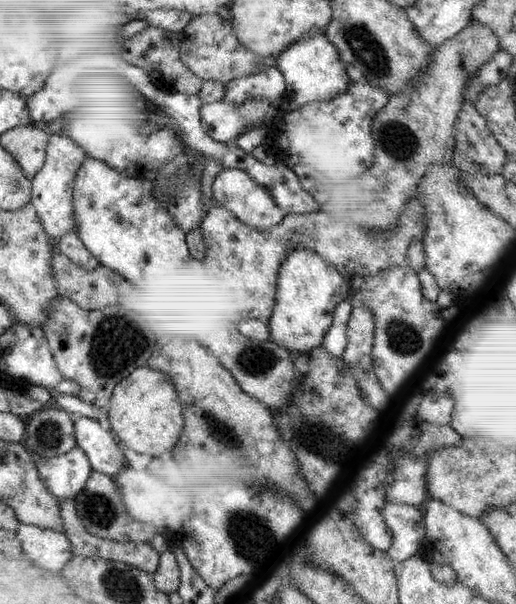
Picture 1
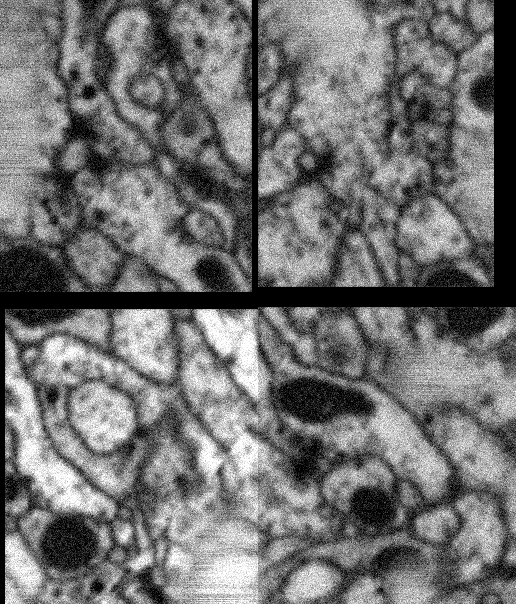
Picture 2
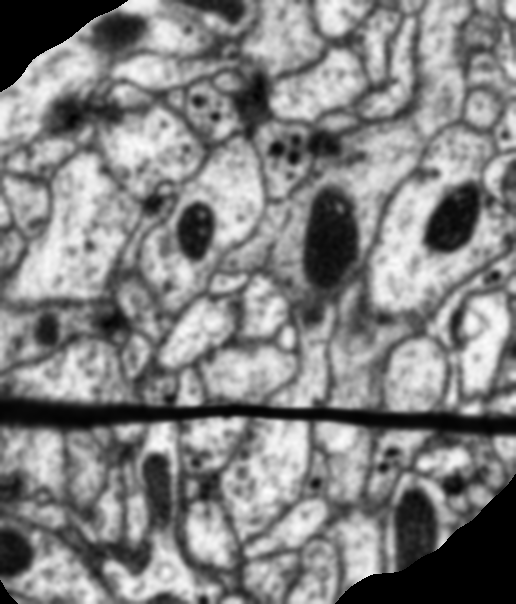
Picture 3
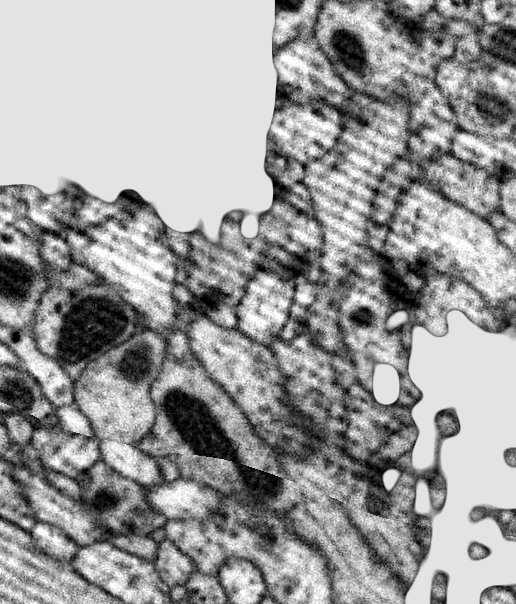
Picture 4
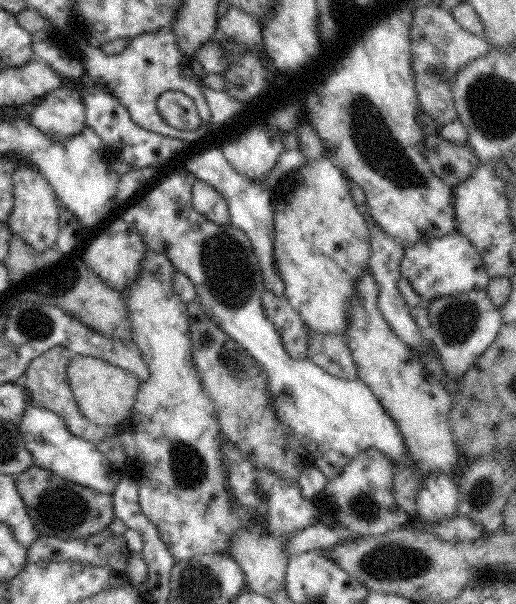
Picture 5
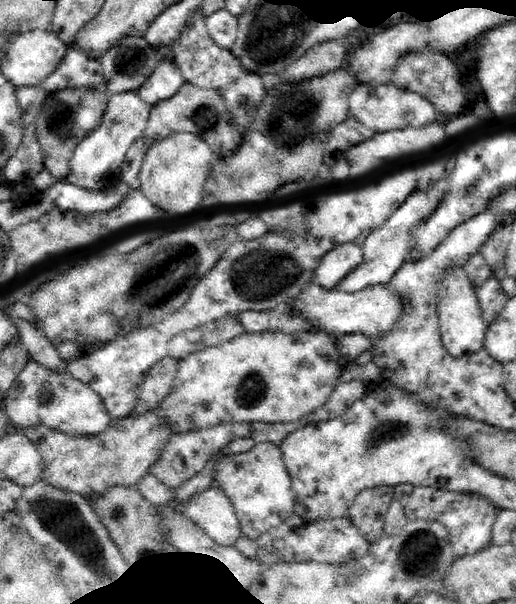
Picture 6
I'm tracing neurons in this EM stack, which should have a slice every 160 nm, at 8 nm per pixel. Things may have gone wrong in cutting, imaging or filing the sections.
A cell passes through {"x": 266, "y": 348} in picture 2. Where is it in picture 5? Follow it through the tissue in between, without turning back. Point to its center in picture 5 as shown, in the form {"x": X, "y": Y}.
{"x": 293, "y": 332}

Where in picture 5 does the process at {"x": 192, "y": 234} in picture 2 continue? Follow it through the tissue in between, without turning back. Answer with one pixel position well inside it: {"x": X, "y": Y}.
{"x": 208, "y": 203}

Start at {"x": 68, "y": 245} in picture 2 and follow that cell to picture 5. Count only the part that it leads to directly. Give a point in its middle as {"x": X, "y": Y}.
{"x": 112, "y": 249}

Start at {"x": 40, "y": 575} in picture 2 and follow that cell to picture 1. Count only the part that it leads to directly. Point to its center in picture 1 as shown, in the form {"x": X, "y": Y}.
{"x": 63, "y": 476}

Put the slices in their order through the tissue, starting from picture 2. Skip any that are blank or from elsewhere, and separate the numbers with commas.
2, 5, 6, 3, 1, 4

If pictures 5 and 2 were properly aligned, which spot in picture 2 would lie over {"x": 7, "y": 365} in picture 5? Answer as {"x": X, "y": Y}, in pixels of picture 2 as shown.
{"x": 15, "y": 400}

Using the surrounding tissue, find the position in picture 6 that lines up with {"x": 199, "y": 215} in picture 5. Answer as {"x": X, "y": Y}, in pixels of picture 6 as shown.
{"x": 327, "y": 241}

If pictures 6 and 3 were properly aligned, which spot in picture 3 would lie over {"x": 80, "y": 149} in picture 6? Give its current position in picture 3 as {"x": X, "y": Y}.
{"x": 509, "y": 338}

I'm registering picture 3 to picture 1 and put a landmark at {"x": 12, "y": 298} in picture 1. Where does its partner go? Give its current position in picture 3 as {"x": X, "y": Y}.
{"x": 395, "y": 497}

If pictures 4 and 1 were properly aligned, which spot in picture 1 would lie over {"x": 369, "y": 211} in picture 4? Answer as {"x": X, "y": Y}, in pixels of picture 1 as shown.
{"x": 414, "y": 235}

